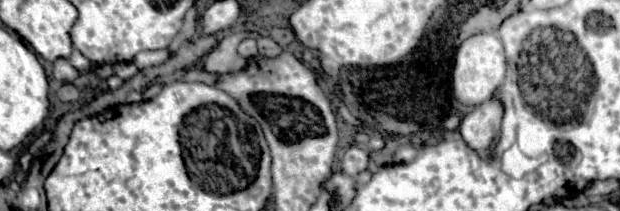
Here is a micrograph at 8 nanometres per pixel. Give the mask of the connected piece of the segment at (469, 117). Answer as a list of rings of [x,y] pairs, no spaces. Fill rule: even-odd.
[[[499,99],[485,101],[469,111],[459,125],[459,133],[463,141],[479,155],[487,157],[491,141],[501,125],[501,103]]]

